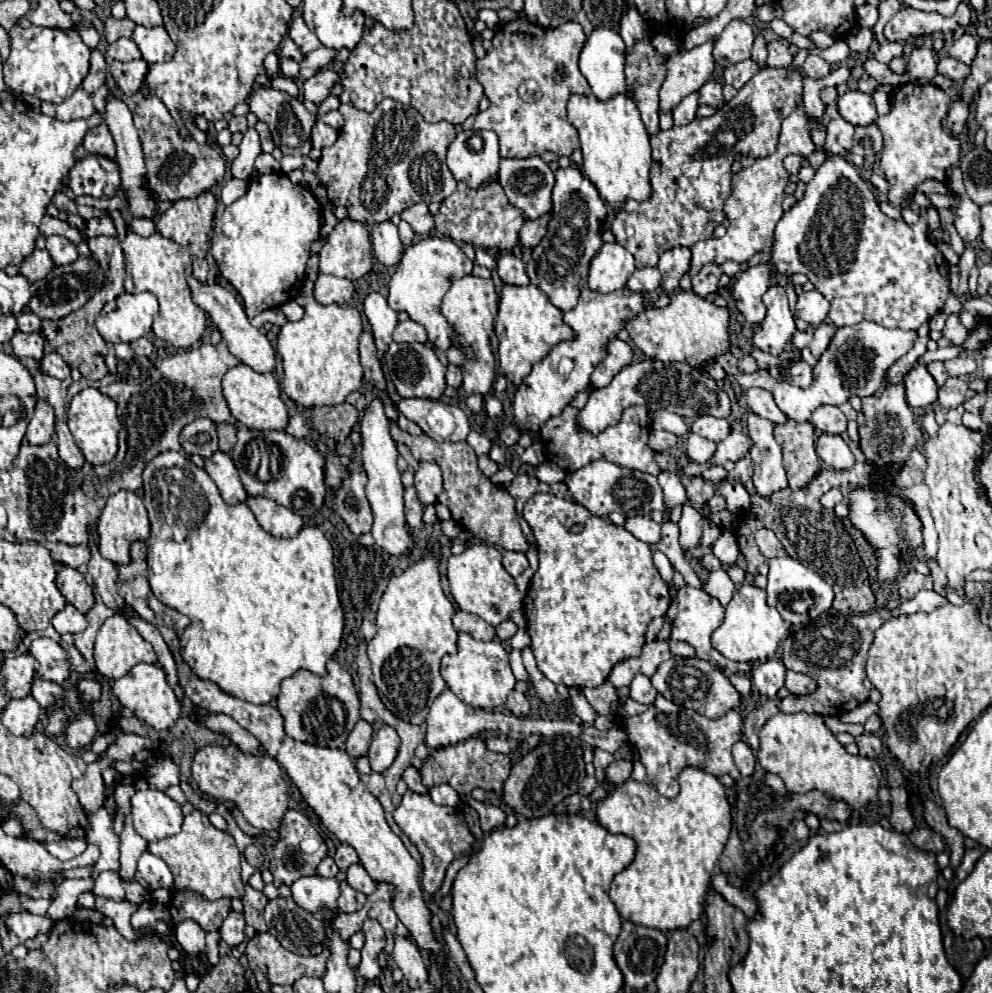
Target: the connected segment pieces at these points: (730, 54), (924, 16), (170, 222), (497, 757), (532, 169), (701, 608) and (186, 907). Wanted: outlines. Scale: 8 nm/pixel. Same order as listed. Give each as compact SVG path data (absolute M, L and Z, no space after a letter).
M745 20L729 22L723 34L715 40L713 46L713 58L723 68L733 66L741 60L751 58L751 46L753 46L755 34L753 28Z
M963 2L955 16L943 18L937 12L921 12L915 8L903 8L899 10L885 26L885 38L889 42L909 42L917 36L929 36L929 34L947 34L955 32L959 28L967 28L971 20L971 10Z
M203 192L201 196L197 196L195 200L179 200L175 202L167 212L163 212L157 220L155 220L155 228L161 236L171 238L179 244L185 244L191 248L191 256L193 256L193 276L199 282L206 283L209 265L206 260L207 240L209 240L209 232L213 228L213 214L215 214L215 196L211 192Z
M479 738L463 740L455 746L435 748L427 756L427 764L421 768L421 778L425 788L435 788L441 784L449 784L461 798L467 798L473 788L483 788L487 792L495 792L501 796L501 786L507 780L511 770L511 762L505 754L493 754L485 748L485 742Z
M501 158L499 182L509 198L509 202L523 210L525 218L539 218L551 212L551 188L553 172L539 158Z
M681 588L677 592L677 600L679 600L679 614L677 618L673 620L673 628L671 628L671 638L673 640L683 640L687 644L691 644L697 652L699 658L711 662L713 666L717 666L725 676L731 676L731 674L741 674L741 676L749 676L751 674L751 664L743 662L731 662L727 660L725 656L721 656L713 646L711 646L711 634L713 630L723 622L723 612L725 608L721 606L721 602L717 598L711 598L705 590L695 590L695 588Z
M181 890L181 892L173 894L173 900L169 904L169 912L171 912L171 918L173 918L175 924L191 918L205 932L211 932L211 930L219 930L221 922L231 912L231 900L221 898L221 900L215 900L215 902L207 902L193 892Z

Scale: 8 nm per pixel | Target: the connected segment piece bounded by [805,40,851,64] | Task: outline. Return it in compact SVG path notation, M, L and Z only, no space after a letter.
M836 40L833 46L824 50L817 48L814 50L805 50L805 54L813 54L813 52L830 64L837 64L844 61L851 53L847 43L843 40Z

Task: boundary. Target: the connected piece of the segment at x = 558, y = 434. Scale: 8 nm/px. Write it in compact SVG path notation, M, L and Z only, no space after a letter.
M569 404L563 408L563 412L559 416L551 418L541 428L541 440L545 446L547 460L555 462L565 472L575 472L575 470L587 466L593 460L599 460L599 458L605 458L605 460L619 464L623 468L641 470L641 472L647 472L653 476L657 476L661 470L671 470L671 472L677 470L677 462L673 456L665 456L665 454L649 448L649 444L647 444L649 410L645 406L629 406L627 410L623 410L619 424L609 426L599 434L591 434L587 430L581 430L581 426L577 424L577 416L579 416L579 410Z

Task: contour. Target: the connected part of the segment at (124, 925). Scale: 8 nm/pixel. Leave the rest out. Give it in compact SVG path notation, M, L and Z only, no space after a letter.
M95 896L95 908L97 908L103 916L111 918L113 924L115 924L115 928L117 928L127 940L133 940L133 942L135 942L135 940L141 936L141 932L131 926L131 914L135 912L135 904L129 902L127 898L123 898L123 900L109 900L109 898L99 898L99 896Z

